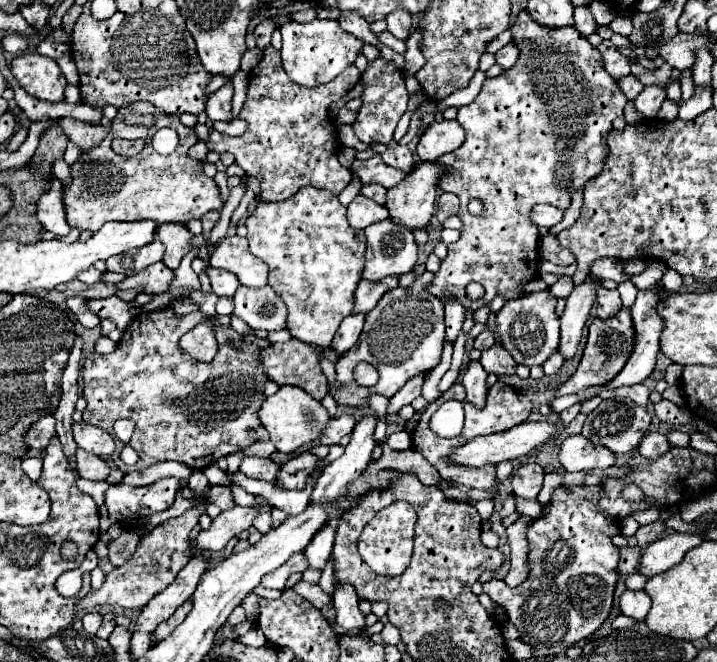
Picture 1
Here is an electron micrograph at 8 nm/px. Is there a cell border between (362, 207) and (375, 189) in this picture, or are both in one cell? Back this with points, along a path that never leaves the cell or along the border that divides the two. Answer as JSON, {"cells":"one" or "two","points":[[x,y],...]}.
{"cells":"two","points":[[360,195],[365,196],[366,198],[371,198],[378,204],[385,205]]}

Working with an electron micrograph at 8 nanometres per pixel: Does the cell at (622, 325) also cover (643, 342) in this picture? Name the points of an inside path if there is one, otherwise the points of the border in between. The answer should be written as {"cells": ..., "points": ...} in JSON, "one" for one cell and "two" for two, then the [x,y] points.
{"cells":"two","points":[[606,385],[622,371],[634,349],[634,327],[630,309]]}

